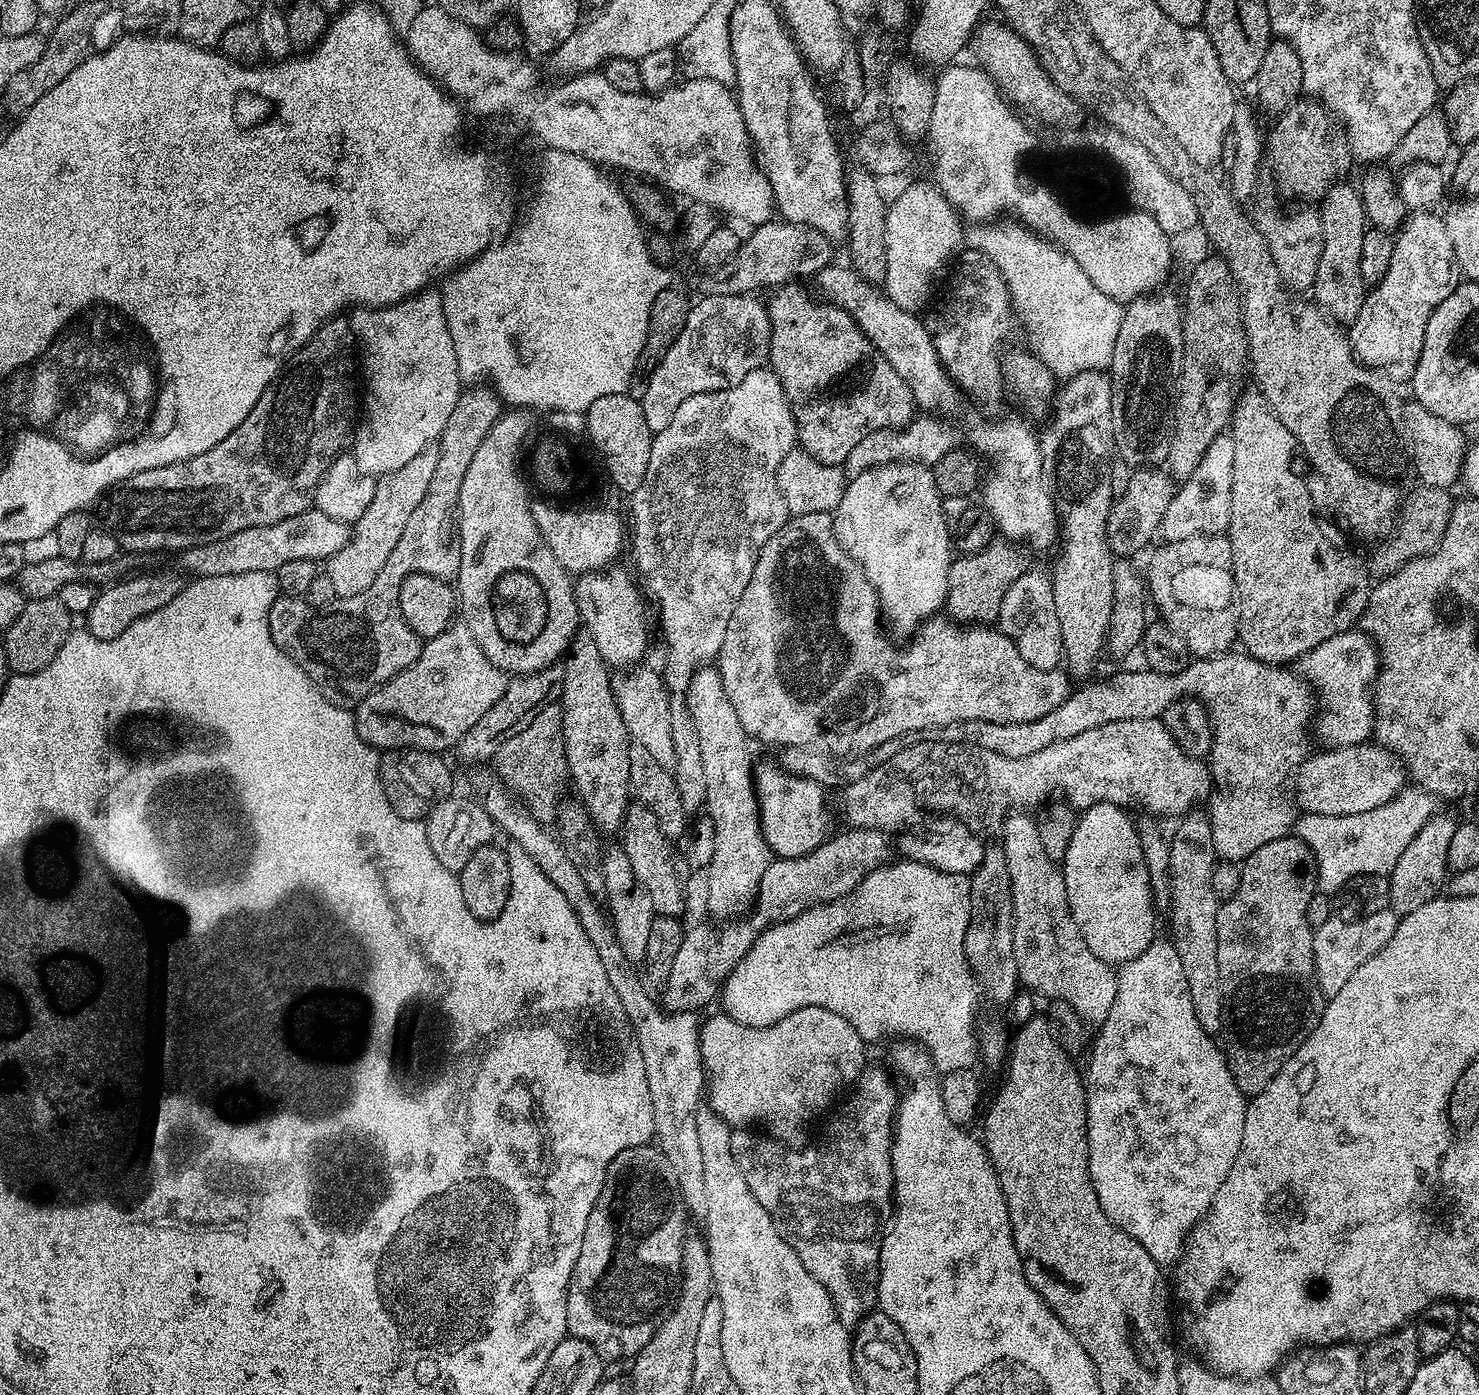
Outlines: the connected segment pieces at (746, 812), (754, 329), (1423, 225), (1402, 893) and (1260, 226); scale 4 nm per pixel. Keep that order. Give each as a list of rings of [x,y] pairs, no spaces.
[[[715,667],[699,668],[692,675],[686,693],[689,714],[698,730],[698,747],[702,753],[702,771],[706,777],[704,808],[714,822],[714,858],[708,863],[708,908],[720,918],[736,918],[749,911],[760,888],[762,874],[774,859],[774,853],[762,834],[760,807],[756,801],[754,759],[748,749],[750,737],[742,730],[730,698],[722,686]]]
[[[701,295],[696,304],[693,303],[688,309],[686,326],[682,334],[666,350],[666,354],[660,359],[660,364],[653,370],[648,378],[646,394],[639,401],[642,406],[642,414],[646,414],[646,426],[650,426],[653,434],[666,430],[670,426],[670,418],[674,418],[678,406],[686,402],[686,398],[694,398],[694,394],[706,394],[714,390],[726,390],[746,374],[755,368],[763,368],[768,364],[768,355],[770,354],[770,338],[772,337],[772,327],[768,310],[763,299],[755,300],[755,295],[741,296],[714,296]]]
[[[1435,211],[1413,212],[1400,225],[1395,233],[1394,254],[1390,254],[1390,266],[1386,274],[1382,274],[1382,282],[1371,285],[1365,295],[1362,306],[1358,310],[1358,318],[1350,321],[1346,335],[1348,345],[1352,348],[1357,360],[1373,372],[1383,374],[1393,385],[1411,381],[1414,370],[1418,366],[1418,358],[1422,354],[1422,338],[1426,338],[1426,322],[1430,322],[1430,314],[1450,298],[1457,284],[1461,283],[1460,267],[1454,258],[1454,246],[1450,246],[1450,234],[1446,234],[1446,226]]]
[[[1443,814],[1432,816],[1426,822],[1426,826],[1418,830],[1414,842],[1410,842],[1406,850],[1402,850],[1402,858],[1398,858],[1394,870],[1387,875],[1390,882],[1388,902],[1393,912],[1406,916],[1418,910],[1418,906],[1426,906],[1426,902],[1437,899],[1441,895],[1450,875],[1448,851],[1456,827],[1458,827],[1458,820],[1452,816],[1443,816]]]
[[[1264,204],[1250,216],[1252,223],[1268,244],[1270,254],[1274,258],[1274,266],[1278,266],[1278,274],[1284,287],[1296,294],[1307,293],[1316,281],[1318,258],[1322,258],[1324,241],[1319,211],[1310,206],[1300,207],[1304,208],[1298,209],[1297,212],[1284,212],[1276,204]]]

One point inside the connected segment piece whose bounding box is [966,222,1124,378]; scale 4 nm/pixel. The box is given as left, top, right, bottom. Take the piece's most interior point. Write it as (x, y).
(1072, 325)

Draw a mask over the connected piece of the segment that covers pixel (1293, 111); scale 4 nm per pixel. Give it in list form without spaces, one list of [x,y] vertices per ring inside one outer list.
[[[1301,98],[1293,102],[1288,109],[1275,117],[1276,125],[1266,132],[1266,164],[1272,167],[1276,180],[1284,192],[1292,196],[1301,196],[1301,201],[1316,202],[1332,187],[1334,182],[1345,179],[1348,167],[1354,164],[1352,149],[1331,112],[1315,98]]]

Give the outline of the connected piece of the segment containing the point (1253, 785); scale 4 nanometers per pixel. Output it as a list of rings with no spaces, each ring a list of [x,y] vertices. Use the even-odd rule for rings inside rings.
[[[1229,650],[1227,652],[1219,652],[1216,656],[1205,656],[1203,658],[1193,659],[1178,674],[1158,674],[1151,670],[1143,670],[1144,672],[1116,672],[1113,676],[1108,676],[1105,680],[1098,680],[1094,684],[1088,684],[1085,688],[1077,687],[1069,696],[1066,702],[1062,702],[1062,706],[1058,706],[1055,710],[1050,710],[1050,714],[1042,714],[1042,718],[1038,718],[1034,722],[982,722],[981,720],[959,720],[953,724],[947,724],[941,728],[927,728],[926,730],[918,730],[917,732],[907,732],[905,736],[895,736],[890,738],[890,742],[882,742],[880,746],[880,756],[876,756],[876,760],[883,760],[884,763],[890,762],[890,758],[894,758],[894,754],[901,752],[903,748],[909,744],[921,744],[922,742],[946,742],[947,744],[973,744],[982,750],[994,750],[994,754],[1006,754],[1006,758],[1026,758],[1026,754],[1038,754],[1038,750],[1046,750],[1046,746],[1054,746],[1054,742],[1062,742],[1062,738],[1074,738],[1074,734],[1082,734],[1082,730],[1094,730],[1098,726],[1102,726],[1106,722],[1118,722],[1119,720],[1133,720],[1134,718],[1150,718],[1155,720],[1163,717],[1164,711],[1174,702],[1185,698],[1195,698],[1204,705],[1208,716],[1212,721],[1212,748],[1210,751],[1210,771],[1213,781],[1217,785],[1220,784],[1228,792],[1217,791],[1211,797],[1212,812],[1210,811],[1210,819],[1212,822],[1212,833],[1214,834],[1214,850],[1220,860],[1231,860],[1233,862],[1242,862],[1250,854],[1254,854],[1254,850],[1258,850],[1258,846],[1266,846],[1266,842],[1274,842],[1278,838],[1289,835],[1293,831],[1294,825],[1298,819],[1297,809],[1294,807],[1293,801],[1288,800],[1280,793],[1280,787],[1284,783],[1293,779],[1294,773],[1299,768],[1300,763],[1309,755],[1308,749],[1308,732],[1310,736],[1310,725],[1314,720],[1314,693],[1307,680],[1303,676],[1297,674],[1291,667],[1281,666],[1278,664],[1267,664],[1261,660],[1255,660],[1253,656],[1249,656],[1243,650]]]

